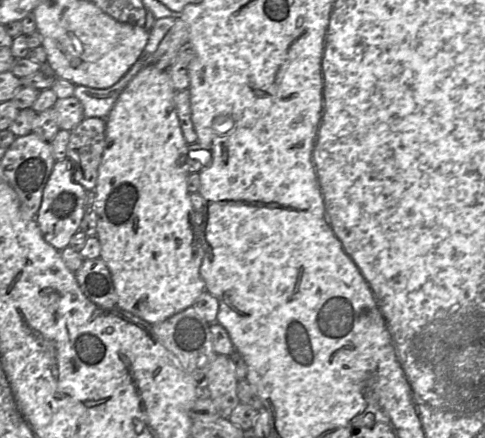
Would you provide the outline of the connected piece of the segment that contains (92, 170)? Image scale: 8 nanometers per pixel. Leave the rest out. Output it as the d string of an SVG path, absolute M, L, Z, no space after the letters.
M85 118L70 131L67 159L73 166L74 180L87 191L95 189L105 148L106 120Z

